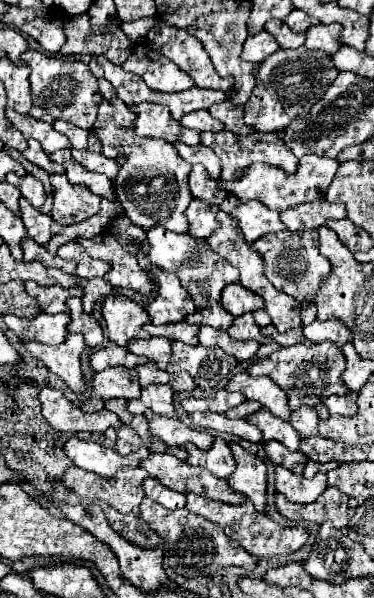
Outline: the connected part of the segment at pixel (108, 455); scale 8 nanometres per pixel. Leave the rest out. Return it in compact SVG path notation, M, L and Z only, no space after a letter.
M70 437L70 441L64 443L64 453L70 457L70 461L82 469L88 469L100 477L114 477L114 473L120 467L126 465L138 465L140 459L148 457L148 449L142 447L140 451L134 451L130 455L120 455L114 449L102 447L94 441L82 441L78 437Z

